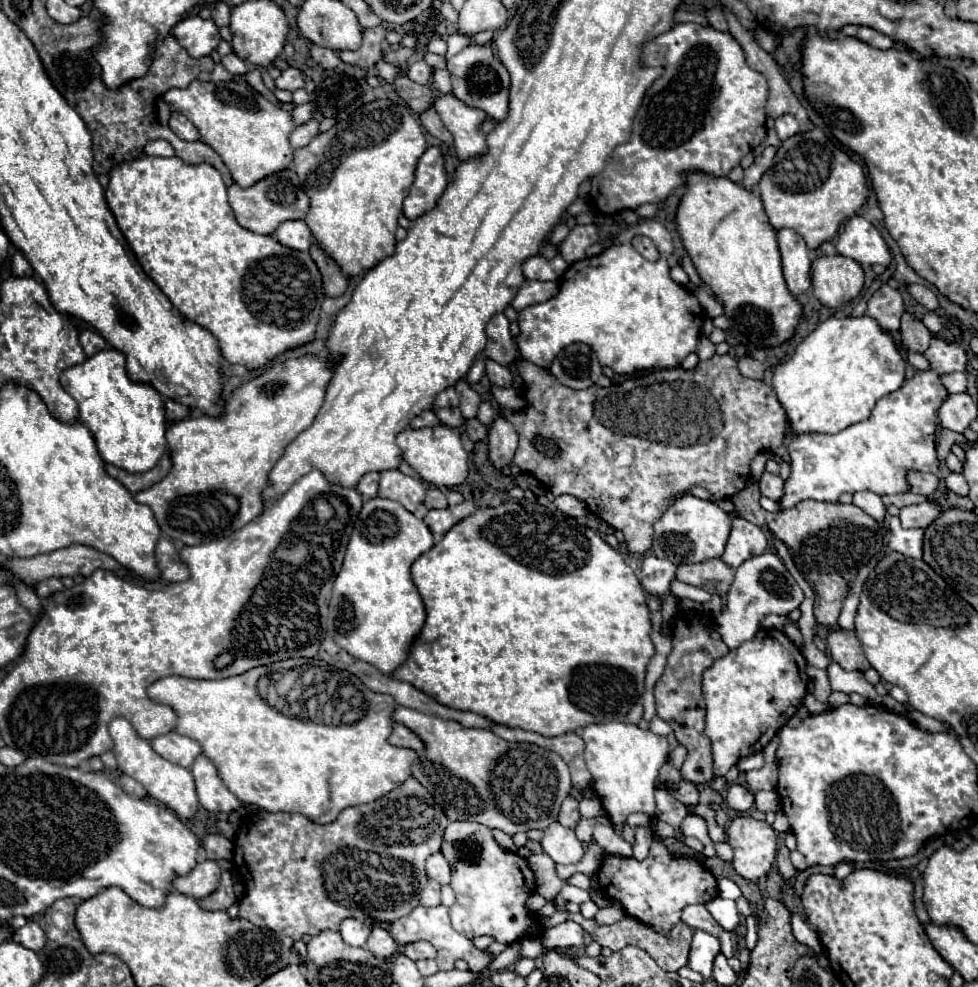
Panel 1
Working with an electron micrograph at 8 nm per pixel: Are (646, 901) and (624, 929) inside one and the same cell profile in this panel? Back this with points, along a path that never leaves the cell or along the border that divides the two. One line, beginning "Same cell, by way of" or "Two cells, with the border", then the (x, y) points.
Two cells, with the border (626, 915), (636, 918), (643, 926), (654, 930), (657, 934), (661, 934), (661, 936), (668, 936), (671, 930), (681, 921)

